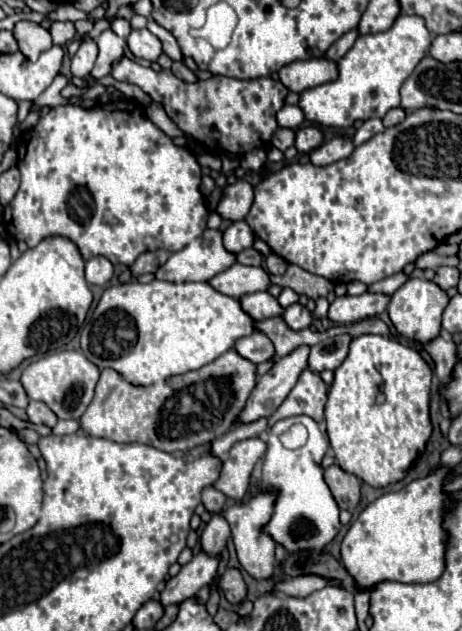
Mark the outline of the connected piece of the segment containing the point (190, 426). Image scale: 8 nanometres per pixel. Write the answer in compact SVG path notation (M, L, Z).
M236 350L224 352L198 370L172 376L152 386L134 386L116 370L104 368L94 400L80 418L80 426L90 436L120 444L146 444L164 452L188 452L222 438L240 424L238 416L246 408L256 380L256 364L242 358Z

